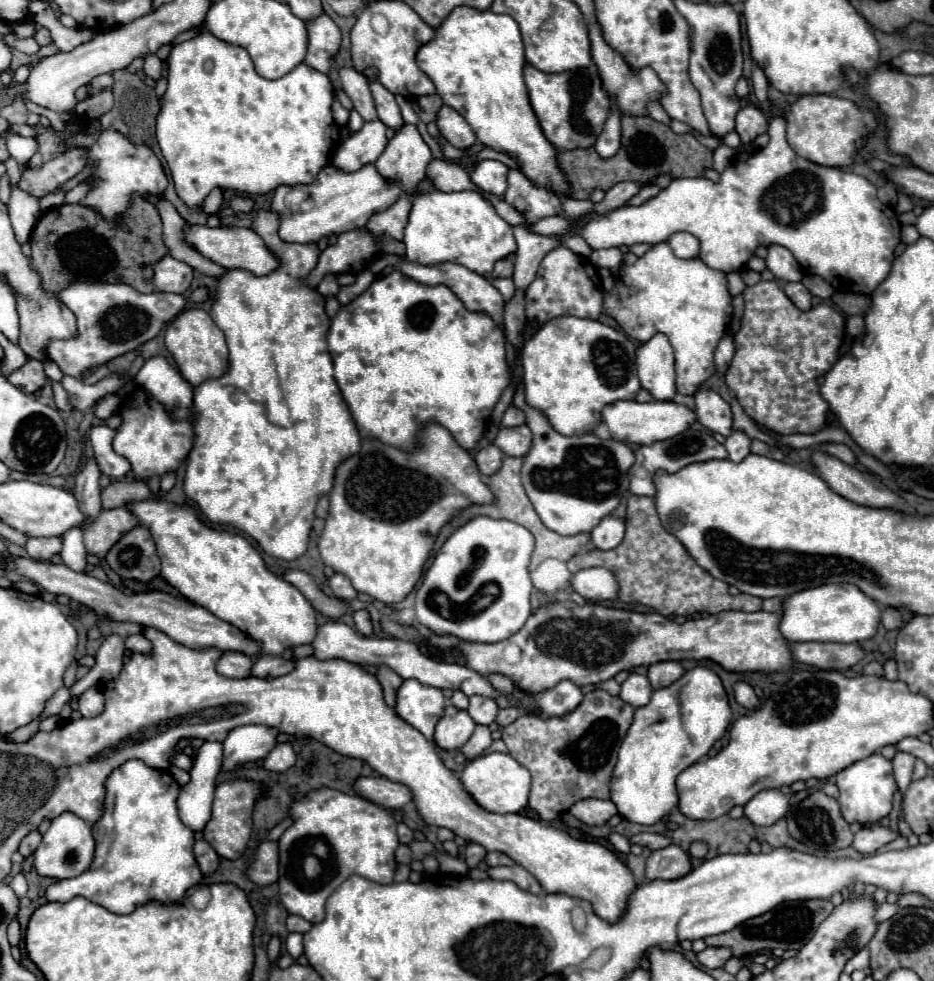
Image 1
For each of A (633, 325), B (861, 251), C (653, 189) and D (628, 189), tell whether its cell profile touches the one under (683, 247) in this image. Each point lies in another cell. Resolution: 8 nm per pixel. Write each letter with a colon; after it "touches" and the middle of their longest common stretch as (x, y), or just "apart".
A: touches (676, 254)
B: touches (692, 235)
C: apart
D: apart

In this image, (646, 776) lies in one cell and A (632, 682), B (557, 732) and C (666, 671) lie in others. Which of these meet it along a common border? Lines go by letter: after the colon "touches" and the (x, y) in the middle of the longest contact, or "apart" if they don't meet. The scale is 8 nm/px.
A: touches (648, 702)
B: touches (617, 754)
C: touches (671, 683)

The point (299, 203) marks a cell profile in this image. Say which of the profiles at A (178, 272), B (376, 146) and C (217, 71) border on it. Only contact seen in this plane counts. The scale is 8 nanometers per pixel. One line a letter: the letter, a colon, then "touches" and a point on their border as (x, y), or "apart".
A: apart
B: touches (351, 171)
C: touches (304, 184)

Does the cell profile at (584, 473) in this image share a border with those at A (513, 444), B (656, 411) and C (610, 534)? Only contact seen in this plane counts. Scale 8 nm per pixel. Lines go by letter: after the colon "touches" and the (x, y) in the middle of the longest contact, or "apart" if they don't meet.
A: touches (532, 439)
B: touches (617, 439)
C: touches (598, 522)

